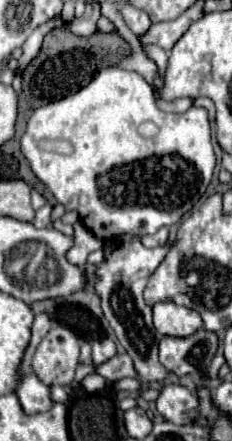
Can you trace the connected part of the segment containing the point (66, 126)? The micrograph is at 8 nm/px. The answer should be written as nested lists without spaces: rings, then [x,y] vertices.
[[[106,67],[78,93],[72,93],[64,99],[58,99],[58,101],[52,101],[52,103],[46,103],[46,105],[38,107],[32,113],[32,117],[28,119],[26,133],[20,139],[20,149],[22,149],[24,157],[30,161],[34,175],[52,191],[56,201],[60,201],[66,207],[66,211],[72,211],[72,209],[78,211],[80,221],[94,233],[96,239],[106,243],[106,241],[122,239],[126,235],[156,233],[160,227],[170,227],[170,225],[178,223],[182,219],[182,215],[192,209],[192,205],[204,195],[204,191],[206,191],[206,187],[212,179],[214,165],[216,165],[210,133],[212,131],[210,131],[210,123],[208,123],[208,113],[206,113],[204,107],[190,107],[184,113],[164,113],[162,109],[158,109],[158,105],[154,101],[152,87],[136,71],[126,71],[126,69],[120,69],[120,67]]]

